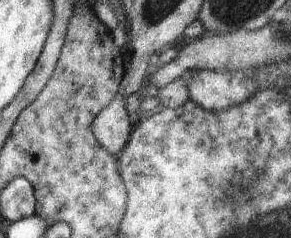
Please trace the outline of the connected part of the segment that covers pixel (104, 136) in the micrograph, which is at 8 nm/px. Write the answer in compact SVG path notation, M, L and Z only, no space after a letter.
M116 93L110 105L106 105L92 122L92 131L99 144L113 156L122 151L133 128L133 119L127 112L125 99Z

